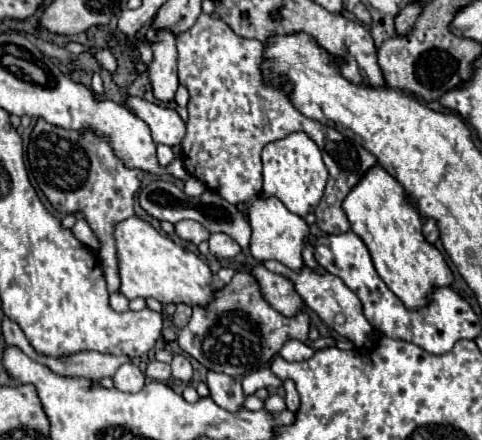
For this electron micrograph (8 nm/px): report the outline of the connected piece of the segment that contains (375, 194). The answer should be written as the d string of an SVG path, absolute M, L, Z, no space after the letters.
M379 164L371 166L367 176L363 176L363 180L345 196L343 212L349 218L351 230L369 248L377 274L407 308L425 306L427 296L435 286L449 286L453 282L453 274L443 254L423 238L421 216L415 206L405 200L403 186Z

